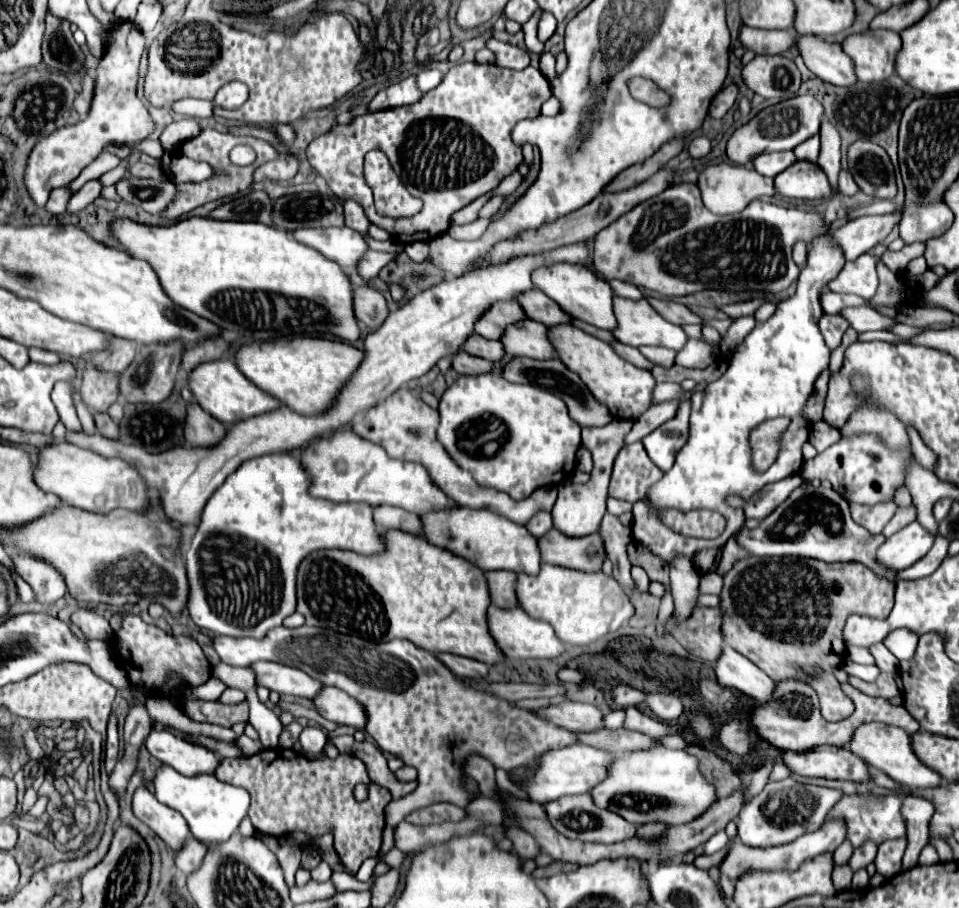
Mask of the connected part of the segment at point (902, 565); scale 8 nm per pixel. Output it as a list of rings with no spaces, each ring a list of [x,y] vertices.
[[[914,521],[888,537],[884,545],[880,545],[880,549],[876,551],[876,561],[880,561],[884,569],[902,571],[922,559],[930,551],[932,543],[934,537],[926,529],[922,529],[918,521]]]

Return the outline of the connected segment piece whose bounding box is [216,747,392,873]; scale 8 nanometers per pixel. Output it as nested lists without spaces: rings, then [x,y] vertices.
[[[284,747],[262,749],[252,757],[220,759],[216,777],[224,783],[242,787],[250,793],[250,813],[254,829],[272,837],[284,837],[294,831],[320,837],[328,831],[334,833],[334,849],[340,855],[342,865],[350,873],[356,873],[364,859],[374,857],[382,845],[384,831],[384,807],[390,803],[390,793],[384,787],[370,785],[370,797],[362,803],[354,799],[354,785],[370,783],[362,761],[350,755],[338,759],[310,761],[300,753]]]

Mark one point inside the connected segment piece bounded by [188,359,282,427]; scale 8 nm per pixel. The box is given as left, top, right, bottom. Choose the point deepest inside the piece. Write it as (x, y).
(219, 388)

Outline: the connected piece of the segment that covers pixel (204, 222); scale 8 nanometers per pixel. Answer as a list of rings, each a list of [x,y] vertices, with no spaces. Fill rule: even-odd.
[[[188,217],[168,227],[142,225],[132,219],[114,219],[110,223],[110,233],[126,253],[152,265],[164,293],[176,305],[220,325],[224,331],[240,333],[250,341],[324,337],[354,343],[360,337],[352,309],[352,285],[344,269],[316,249],[294,241],[286,231],[264,223]]]

